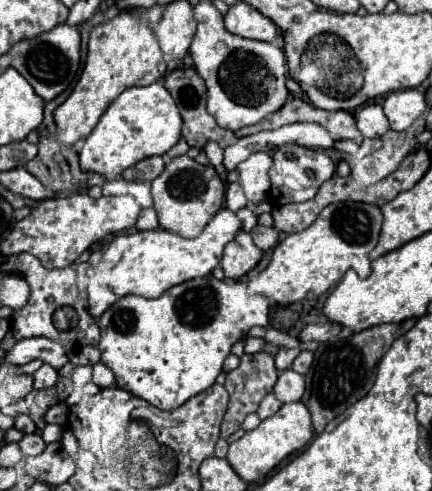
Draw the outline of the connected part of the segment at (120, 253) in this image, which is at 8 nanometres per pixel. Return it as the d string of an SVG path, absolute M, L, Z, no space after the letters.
M222 208L206 224L202 234L192 240L182 238L180 234L164 228L120 234L112 240L108 250L104 251L102 260L96 266L94 278L110 286L116 292L116 296L138 294L146 298L158 298L164 290L176 284L212 274L212 270L222 262L224 246L232 242L236 238L236 232L240 230L242 230L242 220L236 216L236 212Z

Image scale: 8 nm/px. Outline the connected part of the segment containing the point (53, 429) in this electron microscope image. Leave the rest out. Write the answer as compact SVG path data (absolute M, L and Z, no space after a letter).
M46 424L46 428L42 430L42 438L44 438L46 444L58 442L60 440L60 432L62 432L62 428L58 424Z

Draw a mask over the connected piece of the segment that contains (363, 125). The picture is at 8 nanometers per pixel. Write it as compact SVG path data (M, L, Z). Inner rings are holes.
M380 104L364 106L356 114L356 126L362 132L362 136L366 136L366 138L380 138L390 130L388 120L386 120Z

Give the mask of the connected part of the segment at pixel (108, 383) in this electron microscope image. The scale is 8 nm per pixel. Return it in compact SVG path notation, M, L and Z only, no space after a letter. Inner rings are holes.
M102 362L94 364L94 376L92 376L92 382L98 384L100 388L114 388L114 386L116 386L116 380L114 380L112 370L106 368Z

